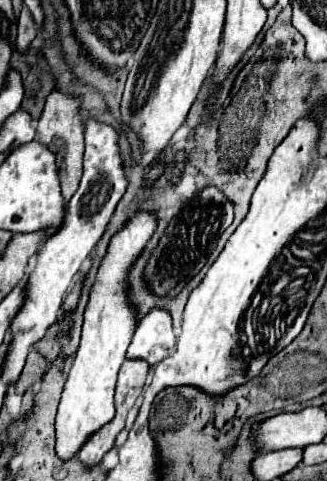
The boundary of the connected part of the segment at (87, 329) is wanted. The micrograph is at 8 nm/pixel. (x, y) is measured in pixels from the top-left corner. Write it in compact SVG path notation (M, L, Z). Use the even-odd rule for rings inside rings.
M136 211L132 221L112 237L108 255L98 271L96 285L90 295L90 303L84 315L84 329L80 349L76 353L74 365L68 373L68 381L62 391L58 415L56 415L56 457L60 461L70 461L78 455L84 441L90 439L102 425L114 419L114 387L120 365L126 359L126 349L134 333L134 309L128 305L126 297L126 277L130 265L136 261L140 251L150 241L156 229L156 215L146 211Z

